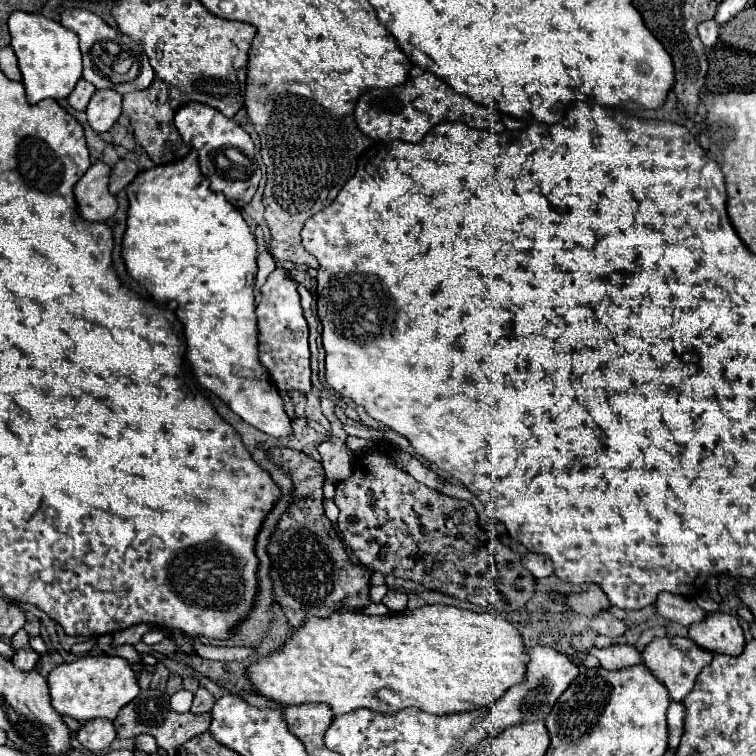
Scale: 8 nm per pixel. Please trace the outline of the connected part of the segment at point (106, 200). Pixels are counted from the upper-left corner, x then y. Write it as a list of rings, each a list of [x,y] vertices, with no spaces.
[[[98,161],[74,187],[78,215],[86,221],[106,221],[116,211],[116,199],[108,193],[110,165]]]

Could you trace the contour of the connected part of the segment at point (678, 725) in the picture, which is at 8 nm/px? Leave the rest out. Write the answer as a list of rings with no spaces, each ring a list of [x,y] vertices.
[[[672,701],[668,709],[668,731],[670,731],[668,747],[672,749],[676,749],[680,743],[680,737],[684,733],[684,719],[686,719],[686,707],[678,701]]]

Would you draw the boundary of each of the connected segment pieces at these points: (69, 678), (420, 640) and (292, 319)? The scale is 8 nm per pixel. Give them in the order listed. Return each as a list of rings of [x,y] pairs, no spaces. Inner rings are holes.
[[[86,655],[72,663],[56,667],[48,675],[52,707],[60,715],[74,717],[78,721],[88,721],[96,717],[114,719],[128,701],[140,695],[140,683],[132,665],[124,657],[116,655]]]
[[[424,605],[418,609],[406,609],[402,613],[392,613],[392,615],[366,615],[358,609],[342,609],[342,611],[334,611],[330,613],[330,617],[306,617],[306,621],[292,629],[284,641],[284,645],[274,651],[272,655],[266,655],[258,661],[254,661],[252,665],[246,667],[246,677],[252,683],[252,687],[266,699],[274,699],[276,703],[282,705],[300,705],[300,703],[328,703],[334,711],[334,715],[344,715],[350,713],[354,709],[360,707],[368,707],[380,713],[396,713],[404,707],[418,707],[426,713],[432,715],[450,715],[450,713],[462,713],[462,711],[472,711],[484,705],[492,705],[492,701],[496,701],[508,687],[518,685],[526,673],[526,663],[528,657],[524,655],[524,643],[520,639],[518,629],[508,623],[502,615],[498,613],[476,613],[470,609],[460,609],[460,607],[450,607],[450,605]]]
[[[274,269],[268,277],[268,281],[264,283],[264,287],[260,289],[260,303],[256,307],[256,319],[258,319],[258,357],[262,367],[268,371],[272,383],[278,387],[278,391],[298,391],[302,395],[306,395],[312,389],[310,383],[310,349],[308,349],[308,325],[306,319],[302,315],[302,307],[300,307],[300,295],[296,291],[298,283],[284,271],[284,269]]]

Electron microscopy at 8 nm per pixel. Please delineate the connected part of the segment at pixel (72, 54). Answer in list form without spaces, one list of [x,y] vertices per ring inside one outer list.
[[[12,11],[8,19],[12,49],[18,57],[18,67],[22,71],[22,83],[26,87],[26,99],[38,103],[42,99],[64,99],[74,89],[82,75],[82,55],[78,49],[76,33],[64,29],[58,21],[46,19],[44,15]]]

